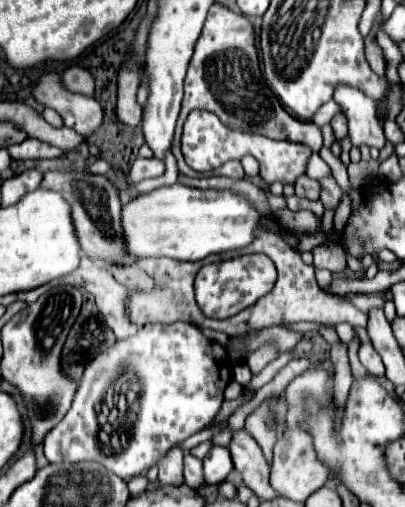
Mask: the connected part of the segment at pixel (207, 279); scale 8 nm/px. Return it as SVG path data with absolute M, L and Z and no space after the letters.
M244 255L244 257L234 257L226 259L220 263L210 263L200 269L196 275L196 301L200 309L204 311L206 317L216 317L216 319L226 319L236 315L238 311L254 305L260 297L268 295L276 283L276 267L274 263L262 255Z

